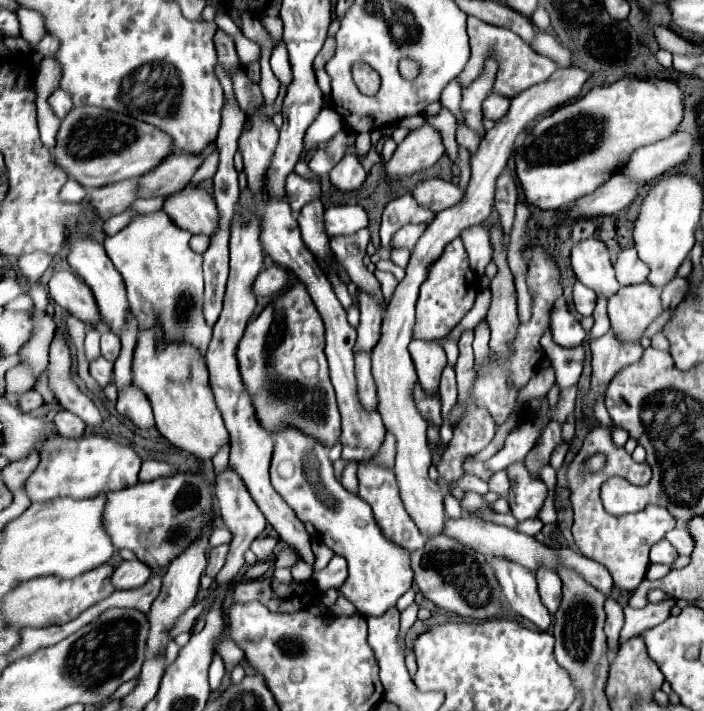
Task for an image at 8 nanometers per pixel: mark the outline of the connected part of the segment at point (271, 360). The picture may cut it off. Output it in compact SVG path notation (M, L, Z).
M294 282L286 292L274 298L256 318L248 322L246 332L238 344L236 358L242 382L252 398L254 414L264 430L272 434L278 432L278 428L292 426L310 438L314 436L314 440L324 446L334 446L334 442L340 438L340 414L324 356L324 324L302 282Z

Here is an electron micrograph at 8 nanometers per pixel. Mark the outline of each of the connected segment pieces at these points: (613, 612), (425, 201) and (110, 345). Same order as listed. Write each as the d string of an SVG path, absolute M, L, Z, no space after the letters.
M608 598L606 600L606 626L604 626L604 632L608 636L608 646L610 646L612 654L618 652L618 638L620 638L622 624L624 624L622 606L614 598Z
M442 178L420 180L420 182L416 182L416 186L410 194L420 206L430 208L432 212L446 210L446 208L458 204L458 200L462 200L462 190Z
M112 332L102 334L102 356L106 360L116 362L116 358L120 356L120 348L122 348L122 344L120 344L120 338L116 334L112 334Z

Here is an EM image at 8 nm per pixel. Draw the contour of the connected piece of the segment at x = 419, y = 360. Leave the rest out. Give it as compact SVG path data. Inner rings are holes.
M412 340L410 342L410 354L418 372L418 382L426 392L436 392L440 374L446 366L446 354L442 348L440 340L432 342L420 342Z

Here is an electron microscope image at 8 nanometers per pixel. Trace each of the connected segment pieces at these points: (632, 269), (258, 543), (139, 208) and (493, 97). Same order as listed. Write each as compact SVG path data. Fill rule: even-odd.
M626 248L618 254L618 260L616 260L616 278L622 286L628 286L628 284L640 284L640 282L646 282L648 278L648 268L646 264L642 264L642 260L636 256L636 250L634 248Z
M262 536L262 538L256 538L250 546L250 550L256 554L256 558L260 562L268 560L272 554L274 554L274 546L278 544L278 540L274 536Z
M159 196L156 198L149 199L137 199L132 205L131 208L137 211L138 213L152 213L155 211L162 210L164 200L166 200L166 196Z
M490 94L484 104L482 104L482 114L484 118L490 118L490 120L500 120L510 108L510 98L506 96L500 96L500 94Z

